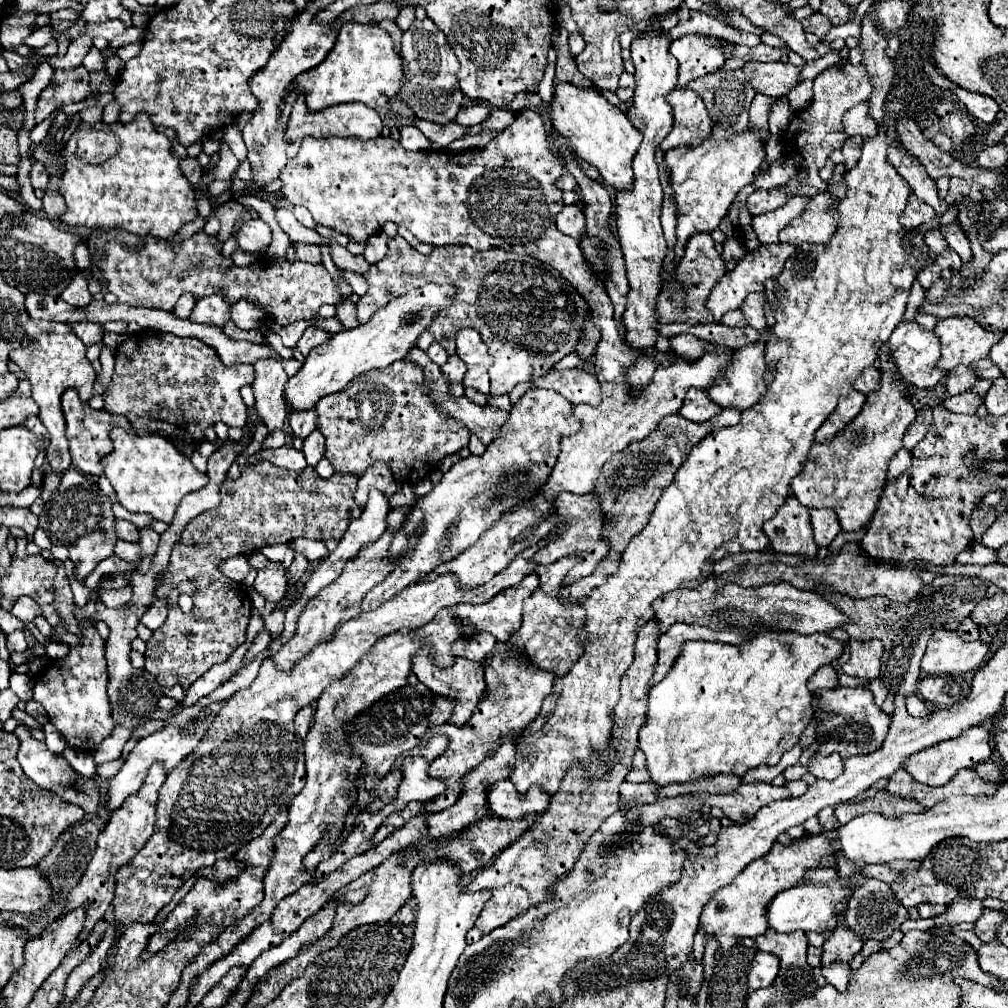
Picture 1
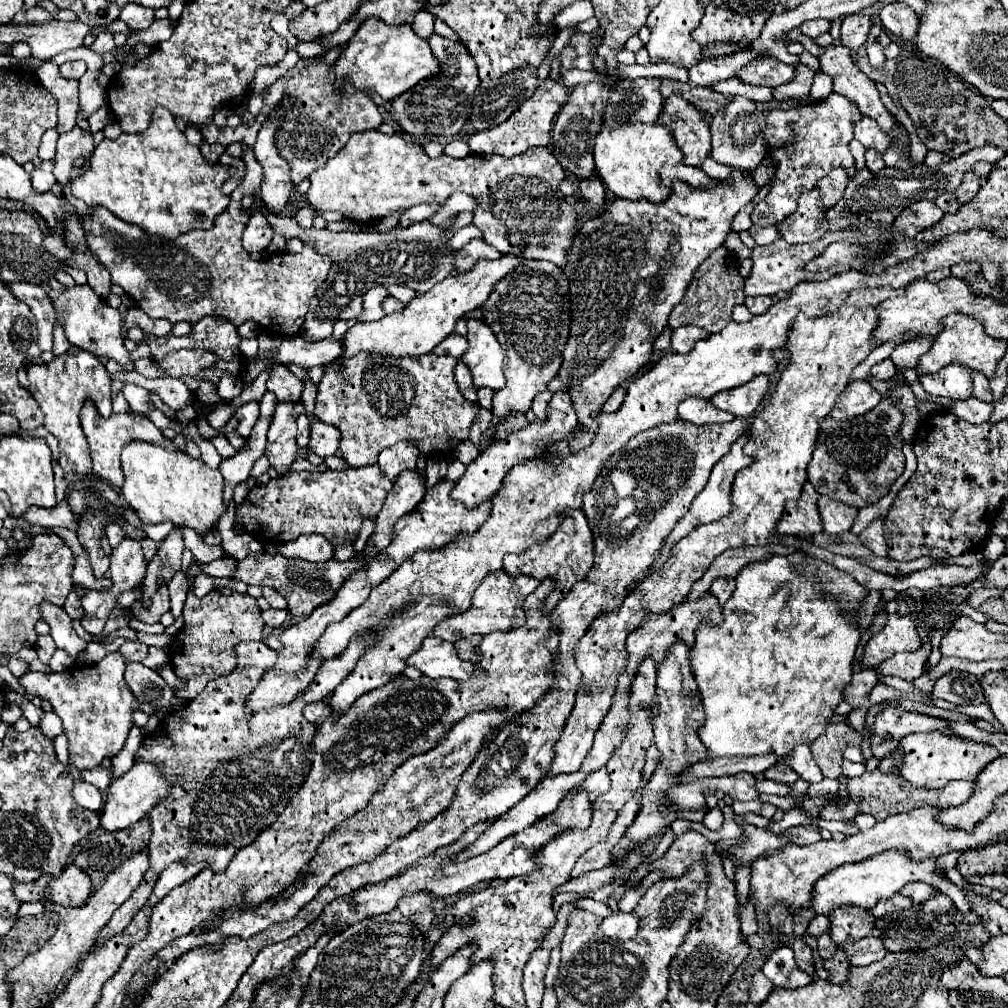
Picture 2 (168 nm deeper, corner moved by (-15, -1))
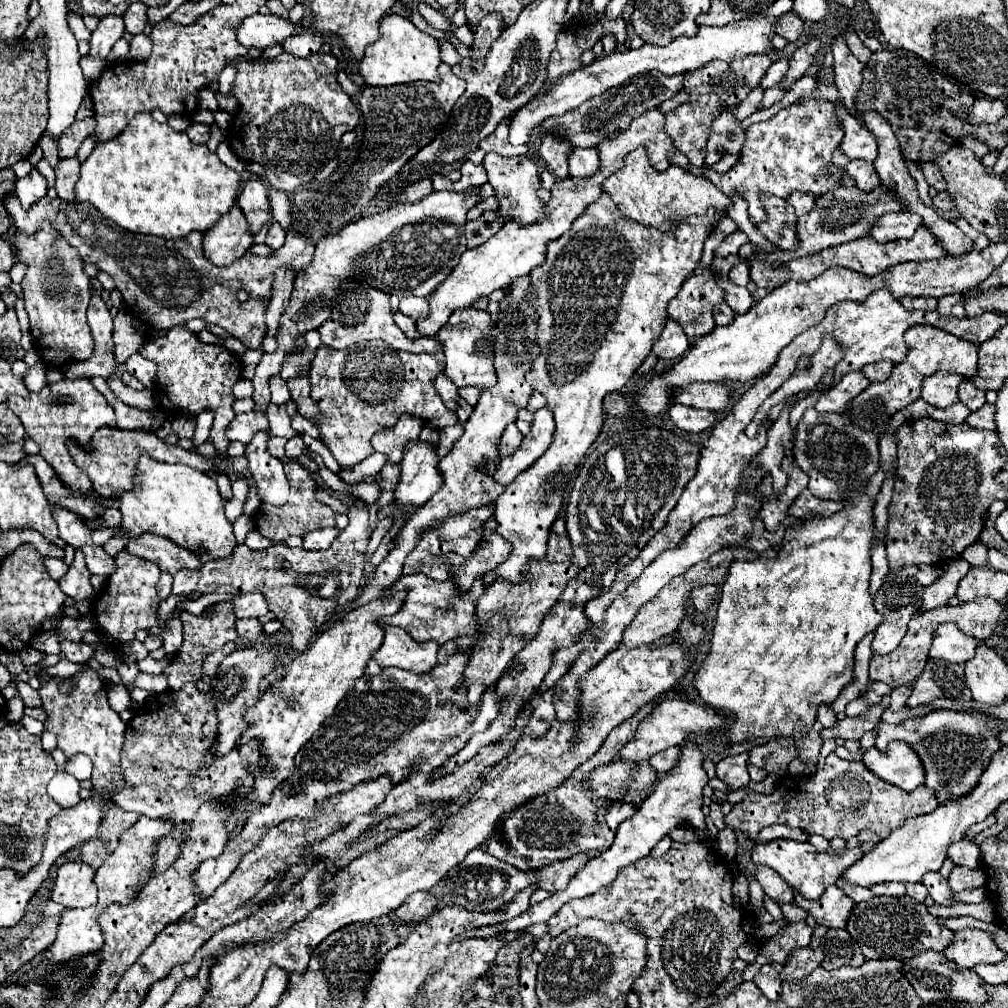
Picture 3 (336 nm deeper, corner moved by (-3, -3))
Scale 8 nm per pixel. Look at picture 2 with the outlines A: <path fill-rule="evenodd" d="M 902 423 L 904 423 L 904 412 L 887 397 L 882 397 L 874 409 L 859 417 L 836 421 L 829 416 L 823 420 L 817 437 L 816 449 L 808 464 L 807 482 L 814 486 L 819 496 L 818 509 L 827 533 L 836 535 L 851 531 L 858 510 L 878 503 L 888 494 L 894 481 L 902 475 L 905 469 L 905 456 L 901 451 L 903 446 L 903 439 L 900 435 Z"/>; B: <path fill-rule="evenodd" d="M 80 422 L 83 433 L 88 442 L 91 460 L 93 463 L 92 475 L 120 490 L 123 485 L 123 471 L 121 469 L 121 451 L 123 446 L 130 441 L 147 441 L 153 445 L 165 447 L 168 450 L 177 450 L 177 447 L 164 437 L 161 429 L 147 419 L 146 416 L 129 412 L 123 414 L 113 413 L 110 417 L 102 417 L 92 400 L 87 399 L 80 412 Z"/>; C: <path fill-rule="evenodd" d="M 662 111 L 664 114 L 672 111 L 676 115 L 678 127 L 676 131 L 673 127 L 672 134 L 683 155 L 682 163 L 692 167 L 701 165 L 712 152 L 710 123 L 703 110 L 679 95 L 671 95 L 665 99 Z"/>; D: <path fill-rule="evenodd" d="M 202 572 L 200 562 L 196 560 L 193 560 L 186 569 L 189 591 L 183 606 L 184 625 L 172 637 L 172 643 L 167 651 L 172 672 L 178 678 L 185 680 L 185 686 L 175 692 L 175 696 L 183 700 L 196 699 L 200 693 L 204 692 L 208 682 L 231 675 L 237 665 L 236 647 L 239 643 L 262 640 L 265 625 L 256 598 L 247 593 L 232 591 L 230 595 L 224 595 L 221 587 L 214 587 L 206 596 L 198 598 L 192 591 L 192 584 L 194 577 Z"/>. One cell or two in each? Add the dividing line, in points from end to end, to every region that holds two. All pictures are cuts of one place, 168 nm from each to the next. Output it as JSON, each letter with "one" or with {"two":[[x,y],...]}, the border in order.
{"A":{"two":[[819,496],[824,495],[845,502],[857,510]]},"B":"one","C":"one","D":"one"}

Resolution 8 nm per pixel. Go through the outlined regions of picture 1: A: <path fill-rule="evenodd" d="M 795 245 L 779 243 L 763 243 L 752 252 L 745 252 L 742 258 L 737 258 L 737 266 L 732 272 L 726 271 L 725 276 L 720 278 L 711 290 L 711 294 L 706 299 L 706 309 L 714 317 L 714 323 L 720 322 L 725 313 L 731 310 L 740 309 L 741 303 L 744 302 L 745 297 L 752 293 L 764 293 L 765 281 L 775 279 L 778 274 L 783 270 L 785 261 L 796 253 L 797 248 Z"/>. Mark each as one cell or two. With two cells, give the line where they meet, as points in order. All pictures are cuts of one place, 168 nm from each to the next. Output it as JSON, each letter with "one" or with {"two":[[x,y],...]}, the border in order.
{"A":"one"}

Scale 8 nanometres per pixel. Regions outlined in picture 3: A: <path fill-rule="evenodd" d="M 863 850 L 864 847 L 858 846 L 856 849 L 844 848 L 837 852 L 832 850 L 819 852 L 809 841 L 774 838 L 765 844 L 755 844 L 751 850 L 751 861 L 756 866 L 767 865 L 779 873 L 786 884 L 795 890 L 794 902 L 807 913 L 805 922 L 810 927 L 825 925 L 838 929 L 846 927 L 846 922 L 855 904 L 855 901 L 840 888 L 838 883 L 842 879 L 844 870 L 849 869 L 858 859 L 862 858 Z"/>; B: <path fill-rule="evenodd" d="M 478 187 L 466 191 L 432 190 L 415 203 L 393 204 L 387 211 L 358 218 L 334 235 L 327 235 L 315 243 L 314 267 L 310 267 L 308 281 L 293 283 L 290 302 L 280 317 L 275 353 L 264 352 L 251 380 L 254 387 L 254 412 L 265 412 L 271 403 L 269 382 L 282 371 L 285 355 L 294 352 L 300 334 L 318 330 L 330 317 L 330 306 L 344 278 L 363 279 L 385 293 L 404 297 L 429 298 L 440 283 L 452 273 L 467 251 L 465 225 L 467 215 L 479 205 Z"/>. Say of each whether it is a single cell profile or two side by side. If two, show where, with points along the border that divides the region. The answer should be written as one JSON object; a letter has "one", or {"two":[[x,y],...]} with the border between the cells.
{"A":{"two":[[837,884],[832,884],[813,899],[809,899],[795,890]]},"B":"one"}

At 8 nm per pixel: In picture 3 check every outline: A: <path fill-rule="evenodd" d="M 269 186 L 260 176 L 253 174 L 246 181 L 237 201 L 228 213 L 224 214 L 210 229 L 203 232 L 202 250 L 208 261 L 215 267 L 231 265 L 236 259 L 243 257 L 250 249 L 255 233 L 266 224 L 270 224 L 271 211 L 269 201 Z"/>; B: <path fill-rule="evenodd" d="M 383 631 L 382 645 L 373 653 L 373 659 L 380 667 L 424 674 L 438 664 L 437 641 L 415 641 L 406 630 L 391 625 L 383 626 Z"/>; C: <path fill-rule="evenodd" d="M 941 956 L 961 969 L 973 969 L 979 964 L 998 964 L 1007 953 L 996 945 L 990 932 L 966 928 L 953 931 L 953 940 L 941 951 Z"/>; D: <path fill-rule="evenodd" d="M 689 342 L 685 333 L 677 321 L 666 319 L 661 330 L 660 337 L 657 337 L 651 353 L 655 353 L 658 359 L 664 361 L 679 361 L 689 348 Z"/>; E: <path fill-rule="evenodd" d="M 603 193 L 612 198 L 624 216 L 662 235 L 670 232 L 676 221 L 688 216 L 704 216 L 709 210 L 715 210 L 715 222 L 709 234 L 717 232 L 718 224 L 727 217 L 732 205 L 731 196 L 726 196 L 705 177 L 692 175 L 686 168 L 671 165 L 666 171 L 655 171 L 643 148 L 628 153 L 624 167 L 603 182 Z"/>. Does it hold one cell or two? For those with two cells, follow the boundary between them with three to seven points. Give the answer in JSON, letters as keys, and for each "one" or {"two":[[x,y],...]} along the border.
{"A":{"two":[[235,203],[247,223],[247,229],[253,235]]},"B":"one","C":"one","D":"one","E":"one"}

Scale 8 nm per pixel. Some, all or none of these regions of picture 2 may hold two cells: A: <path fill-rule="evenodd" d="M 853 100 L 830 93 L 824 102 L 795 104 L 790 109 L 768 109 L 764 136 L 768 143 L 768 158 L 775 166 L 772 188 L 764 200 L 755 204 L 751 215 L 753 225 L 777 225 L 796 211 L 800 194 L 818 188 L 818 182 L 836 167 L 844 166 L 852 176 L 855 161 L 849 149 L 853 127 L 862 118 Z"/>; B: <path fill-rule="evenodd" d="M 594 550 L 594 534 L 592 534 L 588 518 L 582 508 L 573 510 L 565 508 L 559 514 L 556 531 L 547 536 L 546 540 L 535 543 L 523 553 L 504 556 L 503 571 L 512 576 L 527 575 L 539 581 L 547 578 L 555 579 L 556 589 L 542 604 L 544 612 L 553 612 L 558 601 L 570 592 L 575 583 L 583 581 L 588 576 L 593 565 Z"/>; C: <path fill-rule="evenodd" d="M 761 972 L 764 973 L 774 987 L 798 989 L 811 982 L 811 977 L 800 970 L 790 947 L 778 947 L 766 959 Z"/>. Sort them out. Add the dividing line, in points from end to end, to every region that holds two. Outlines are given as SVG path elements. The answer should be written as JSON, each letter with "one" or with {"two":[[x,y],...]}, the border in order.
{"A":"one","B":"one","C":"one"}

